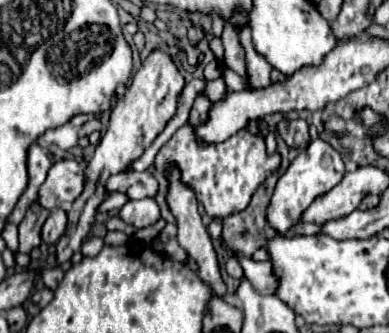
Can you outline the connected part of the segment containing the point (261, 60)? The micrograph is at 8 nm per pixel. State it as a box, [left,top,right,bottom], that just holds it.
[240,24,272,90]

